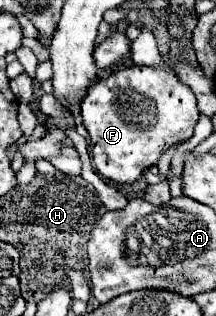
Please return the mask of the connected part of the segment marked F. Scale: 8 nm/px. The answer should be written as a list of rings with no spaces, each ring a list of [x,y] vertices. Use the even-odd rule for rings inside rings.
[[[125,66],[117,68],[117,72],[111,72],[111,76],[107,76],[105,80],[99,80],[89,86],[87,96],[81,102],[81,118],[83,126],[91,136],[89,152],[97,172],[113,182],[135,182],[143,174],[143,170],[157,164],[157,158],[165,148],[193,136],[193,126],[197,124],[199,110],[195,94],[179,82],[173,70]]]

